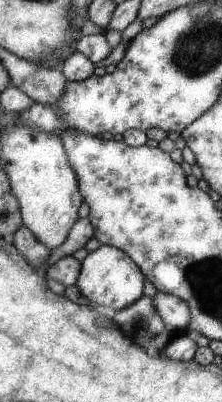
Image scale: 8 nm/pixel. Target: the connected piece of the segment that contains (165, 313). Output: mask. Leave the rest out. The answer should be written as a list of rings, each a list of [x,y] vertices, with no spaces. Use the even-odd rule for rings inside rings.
[[[157,291],[152,297],[152,303],[167,327],[174,332],[187,331],[190,323],[190,309],[182,299]]]

